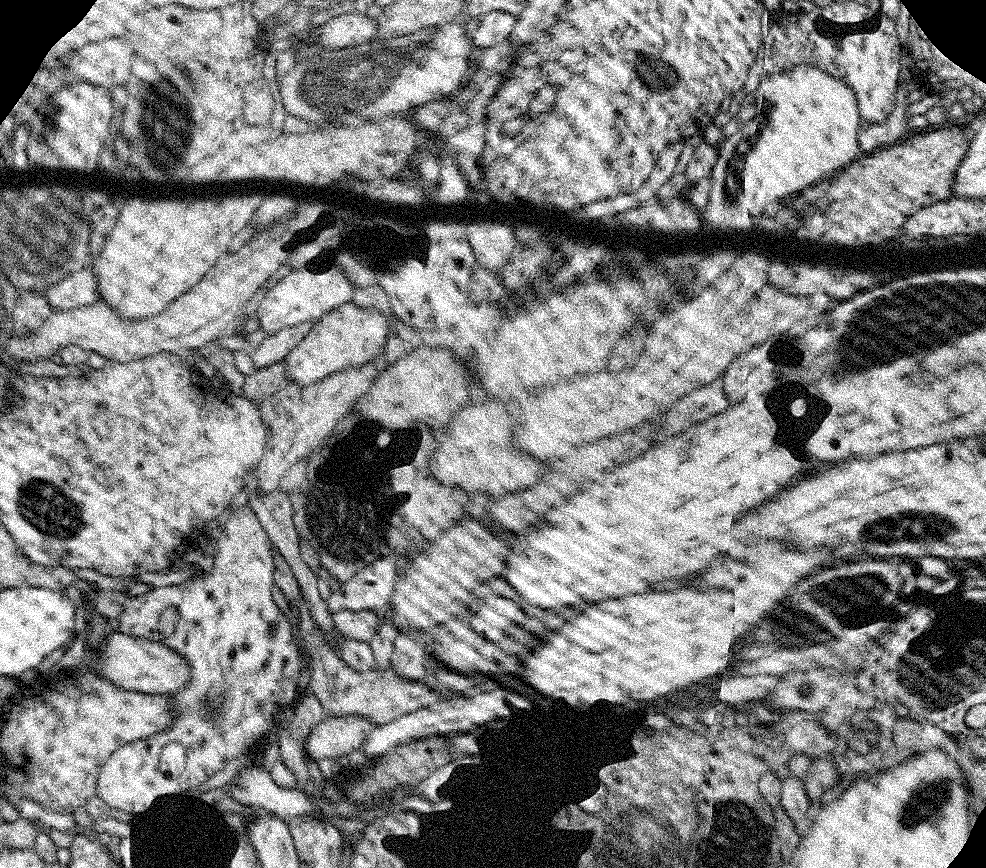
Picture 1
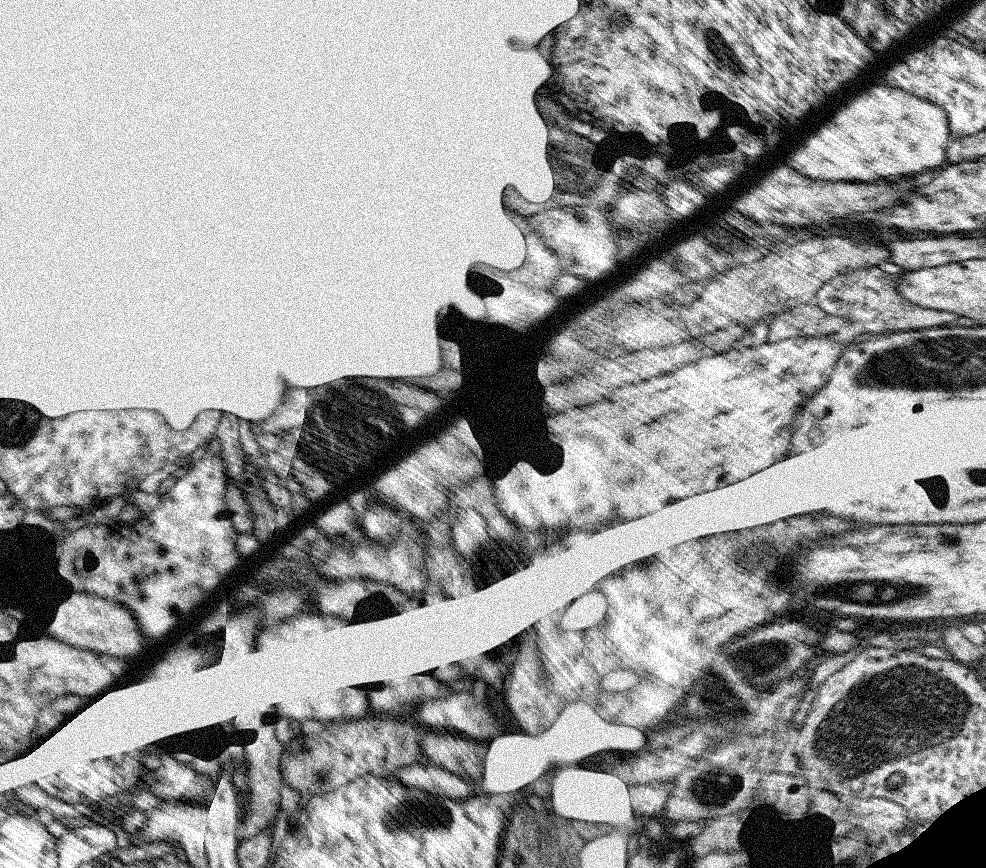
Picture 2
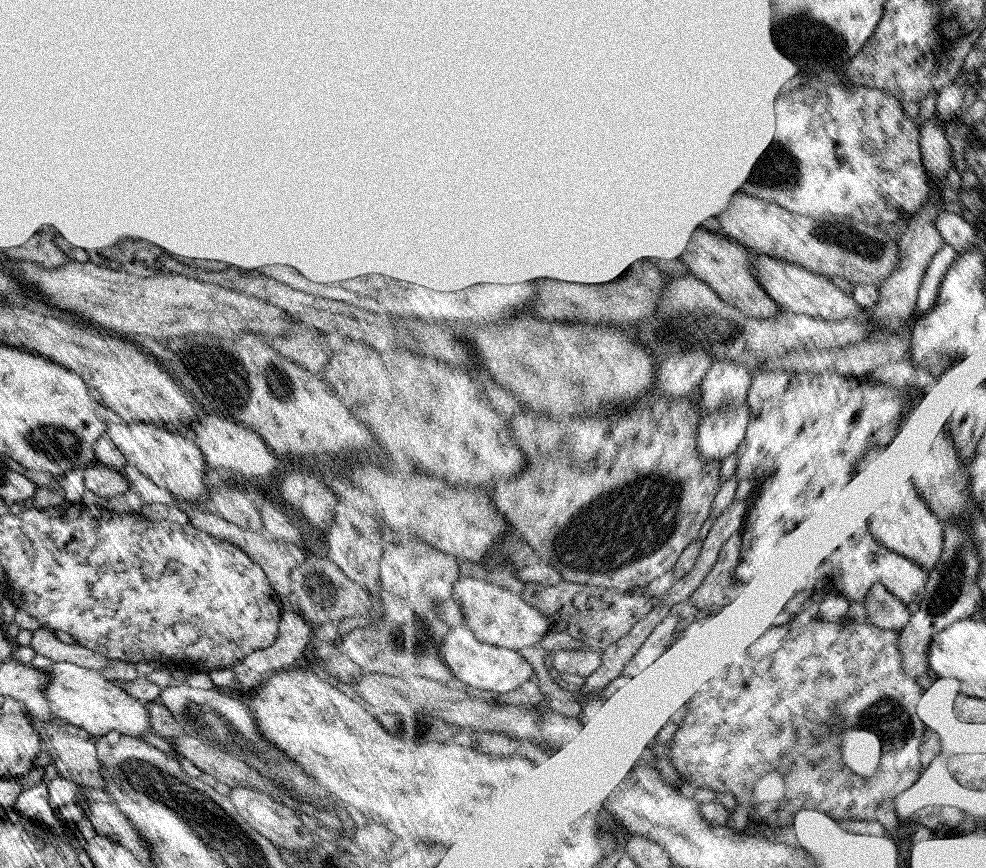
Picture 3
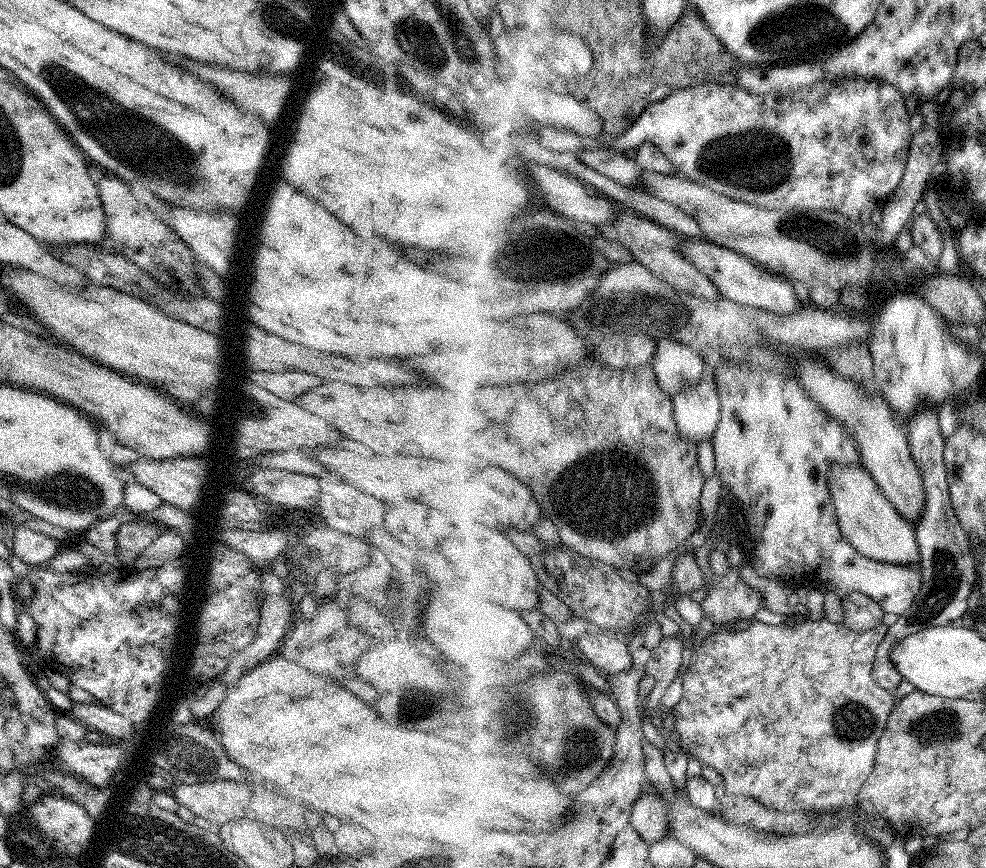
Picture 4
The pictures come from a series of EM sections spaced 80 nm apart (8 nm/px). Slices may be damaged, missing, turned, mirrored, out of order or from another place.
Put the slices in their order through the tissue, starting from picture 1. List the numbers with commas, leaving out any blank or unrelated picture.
1, 2, 3, 4

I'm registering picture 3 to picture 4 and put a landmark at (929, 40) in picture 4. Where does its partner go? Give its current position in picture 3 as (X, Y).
(922, 58)

